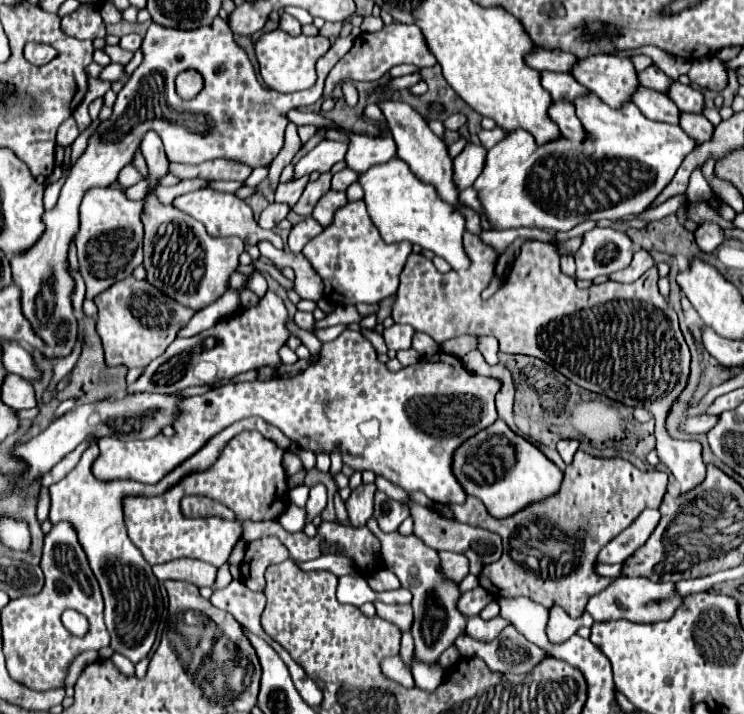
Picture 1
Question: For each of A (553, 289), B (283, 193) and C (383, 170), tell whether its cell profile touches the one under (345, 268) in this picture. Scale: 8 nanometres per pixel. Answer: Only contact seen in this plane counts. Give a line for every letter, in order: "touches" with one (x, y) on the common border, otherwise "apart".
A: touches (401, 271)
B: apart
C: touches (379, 231)

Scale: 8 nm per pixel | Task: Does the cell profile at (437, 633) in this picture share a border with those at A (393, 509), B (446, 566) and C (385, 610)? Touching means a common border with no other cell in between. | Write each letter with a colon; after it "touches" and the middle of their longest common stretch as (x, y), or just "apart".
A: touches (380, 528)
B: touches (441, 573)
C: touches (413, 617)

